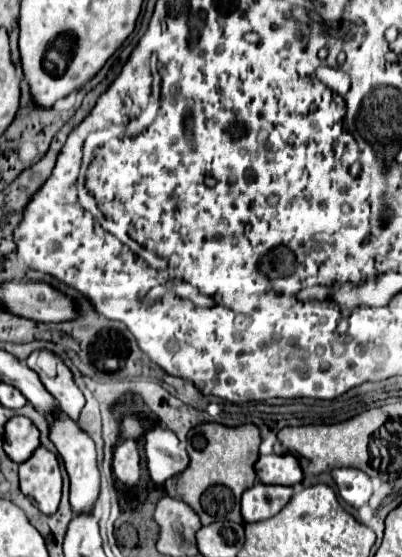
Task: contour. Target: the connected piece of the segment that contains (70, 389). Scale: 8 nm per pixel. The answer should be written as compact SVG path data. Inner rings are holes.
M38 350L38 352L30 354L26 364L30 370L34 370L40 376L40 382L54 396L58 408L68 418L78 422L80 412L84 408L84 394L74 384L72 372L62 362L62 358L58 358L56 354L52 354L48 350Z

